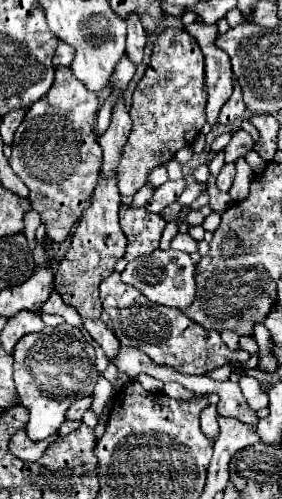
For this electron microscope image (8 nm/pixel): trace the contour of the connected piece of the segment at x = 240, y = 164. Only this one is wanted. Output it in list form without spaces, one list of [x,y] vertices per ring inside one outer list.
[[[240,157],[240,159],[236,161],[236,177],[234,177],[234,185],[232,185],[232,189],[230,189],[230,197],[232,197],[234,201],[242,201],[242,199],[248,197],[252,177],[254,177],[254,171],[252,171],[250,165],[246,163],[246,159]]]

